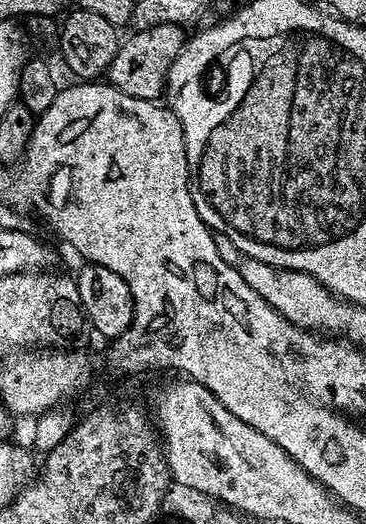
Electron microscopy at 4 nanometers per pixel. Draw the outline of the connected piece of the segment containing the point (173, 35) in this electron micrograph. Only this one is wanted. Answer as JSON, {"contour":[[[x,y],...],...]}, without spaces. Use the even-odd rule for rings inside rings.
{"contour":[[[164,24],[147,30],[134,30],[131,38],[123,37],[108,71],[109,85],[124,92],[124,96],[136,96],[149,102],[161,99],[168,72],[184,45],[182,33],[179,27]]]}

